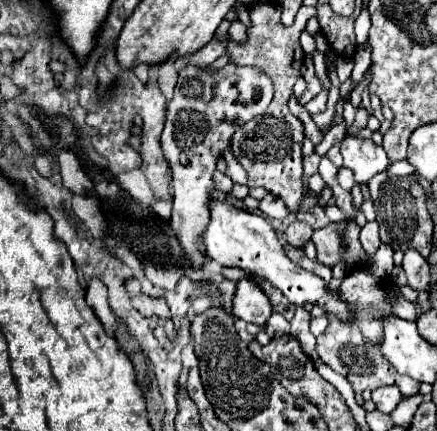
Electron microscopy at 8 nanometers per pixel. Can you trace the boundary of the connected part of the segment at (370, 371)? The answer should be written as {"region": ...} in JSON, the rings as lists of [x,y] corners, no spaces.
{"region":[[[365,264],[355,266],[339,286],[341,300],[347,302],[351,312],[349,322],[341,322],[337,316],[329,314],[327,330],[321,336],[317,336],[319,358],[353,386],[355,398],[359,404],[363,404],[361,392],[365,388],[375,390],[379,386],[397,386],[403,396],[413,396],[419,392],[419,386],[421,386],[421,382],[409,376],[397,374],[397,370],[393,370],[393,366],[383,358],[379,350],[379,342],[383,340],[383,320],[385,320],[383,314],[393,316],[393,310],[389,306],[389,294],[387,294],[387,286],[391,284],[393,282],[389,278],[375,278]]]}

